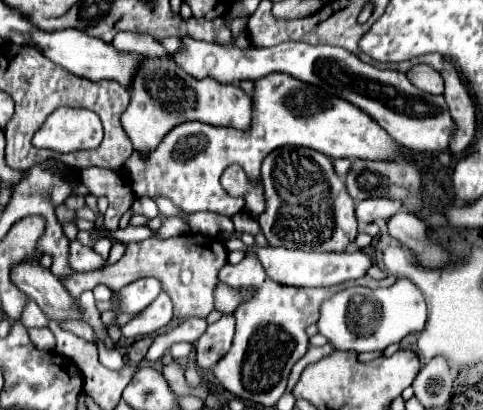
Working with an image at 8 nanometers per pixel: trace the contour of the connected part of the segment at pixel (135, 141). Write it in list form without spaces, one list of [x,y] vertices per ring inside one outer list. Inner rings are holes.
[[[122,31],[114,37],[114,47],[120,53],[138,53],[144,57],[130,83],[130,107],[122,113],[122,127],[134,149],[142,153],[152,151],[172,127],[192,119],[208,125],[238,129],[248,127],[252,119],[252,99],[238,85],[220,85],[212,77],[196,79],[188,75],[174,63],[172,57],[158,55],[158,49],[164,47],[150,35]]]

